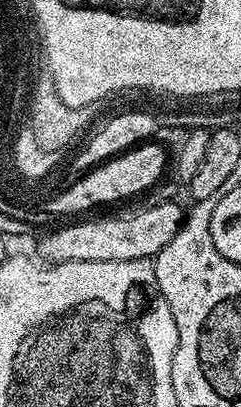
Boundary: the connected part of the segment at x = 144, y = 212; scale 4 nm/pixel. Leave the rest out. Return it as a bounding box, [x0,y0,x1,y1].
[38,201,185,265]

